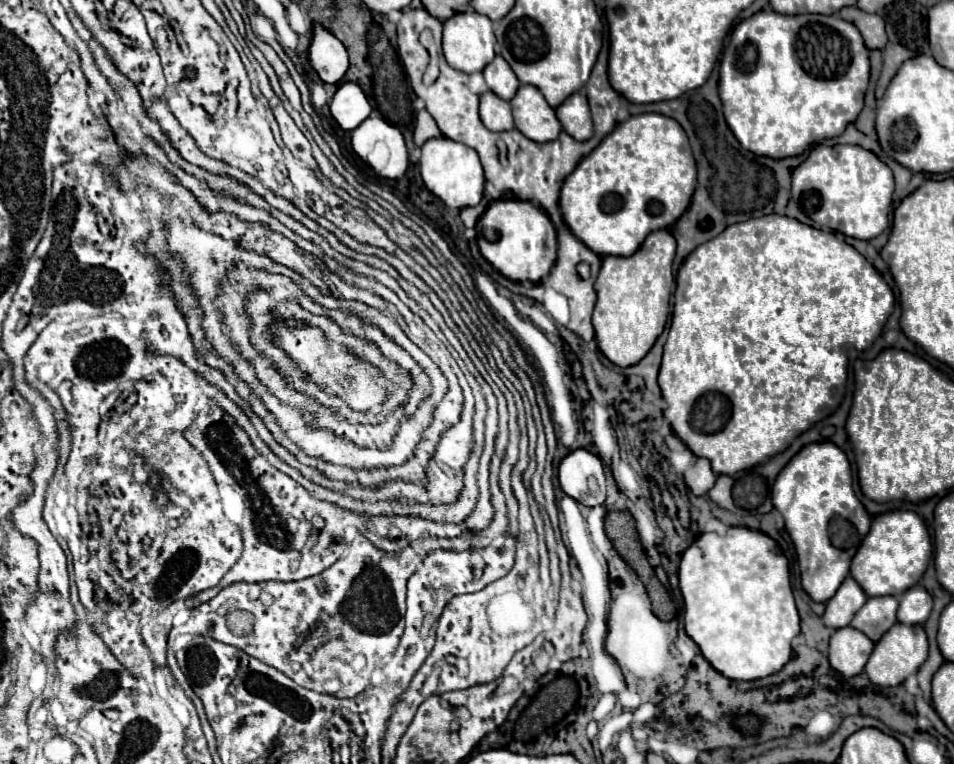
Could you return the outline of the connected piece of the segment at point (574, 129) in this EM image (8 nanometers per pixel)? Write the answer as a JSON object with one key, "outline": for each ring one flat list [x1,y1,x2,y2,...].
{"outline":[[573,93,573,97,567,97,555,111,563,129,573,139,587,141,593,135,593,119,585,95]]}

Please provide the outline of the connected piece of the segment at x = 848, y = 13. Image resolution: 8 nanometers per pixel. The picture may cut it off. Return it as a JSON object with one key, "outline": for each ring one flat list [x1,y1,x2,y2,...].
{"outline":[[845,7,839,11,839,15,845,21,853,23,861,31,867,49,883,49,885,47,887,35,885,35,885,21,881,15,861,11,859,7]]}

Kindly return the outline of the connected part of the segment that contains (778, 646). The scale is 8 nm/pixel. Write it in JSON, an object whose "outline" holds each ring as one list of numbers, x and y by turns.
{"outline":[[729,527,725,537,719,537,717,533,701,533,681,555,681,563,679,563,679,589,684,599,684,623,685,631,701,649,703,657,727,679,737,679,737,681,753,681,753,679,761,679,767,675,777,673,791,657,791,639,799,633,799,613,795,607,795,599,793,599,793,589,790,581,790,572,788,560,781,547,777,545,775,539,771,539,769,535,761,533,761,531,753,531,749,527]]}

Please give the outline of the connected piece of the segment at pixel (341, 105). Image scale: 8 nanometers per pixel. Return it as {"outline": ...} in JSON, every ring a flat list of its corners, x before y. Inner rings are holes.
{"outline":[[341,83,329,103,329,109,345,131,355,131,371,113,371,105,357,83]]}

